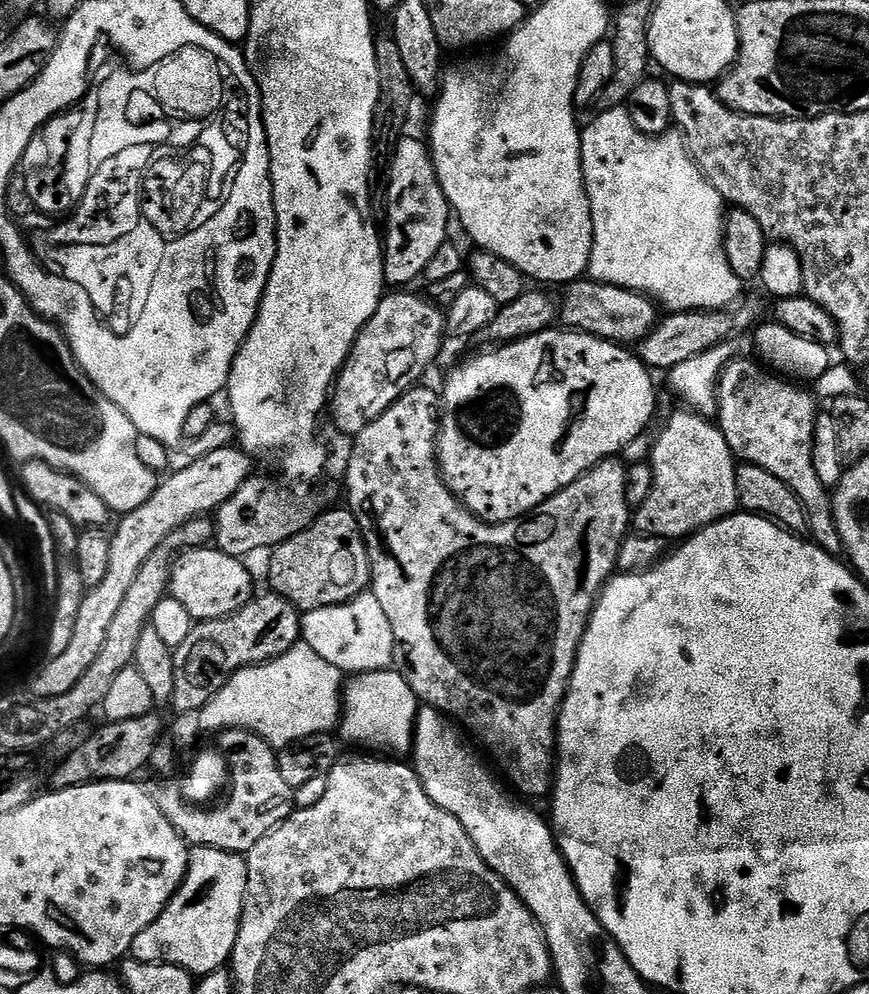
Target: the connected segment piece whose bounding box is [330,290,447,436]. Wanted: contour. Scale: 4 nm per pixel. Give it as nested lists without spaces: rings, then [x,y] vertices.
[[[396,290],[387,293],[380,300],[377,310],[370,318],[370,322],[359,332],[352,347],[347,362],[341,368],[334,385],[330,400],[330,416],[335,426],[344,434],[355,436],[374,421],[401,396],[420,382],[422,374],[429,368],[442,348],[444,336],[447,333],[447,319],[443,309],[437,307],[425,297],[408,294],[406,290]]]

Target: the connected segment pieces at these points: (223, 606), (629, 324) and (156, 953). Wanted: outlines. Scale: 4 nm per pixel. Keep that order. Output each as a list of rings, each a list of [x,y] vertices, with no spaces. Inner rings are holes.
[[[205,546],[203,548],[185,548],[175,557],[172,565],[172,579],[170,581],[170,596],[177,600],[190,615],[193,621],[225,619],[247,606],[254,597],[252,591],[252,572],[246,566],[247,563],[238,557],[231,557],[223,553],[218,547]]]
[[[581,278],[567,285],[566,292],[568,297],[562,300],[562,324],[564,320],[565,329],[585,332],[621,346],[632,346],[646,338],[658,319],[657,305],[644,293],[631,292],[629,288],[597,284],[591,278]]]
[[[193,847],[188,854],[188,872],[180,889],[164,907],[164,912],[146,930],[136,932],[130,940],[130,956],[147,964],[173,964],[185,968],[193,977],[219,972],[231,961],[234,942],[240,929],[240,915],[244,909],[244,895],[248,881],[248,865],[243,855],[213,848]]]

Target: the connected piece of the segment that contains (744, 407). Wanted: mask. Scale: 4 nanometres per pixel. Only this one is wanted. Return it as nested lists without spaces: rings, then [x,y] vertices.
[[[733,358],[720,372],[720,379],[716,382],[716,411],[720,416],[718,427],[730,446],[733,457],[739,458],[745,464],[753,464],[778,478],[796,495],[798,502],[804,507],[808,519],[807,535],[813,544],[820,545],[825,552],[839,557],[844,552],[844,543],[838,534],[838,526],[834,522],[832,497],[829,489],[818,482],[818,473],[814,471],[814,428],[816,426],[816,400],[807,392],[807,387],[793,382],[771,370],[763,363],[752,360]]]

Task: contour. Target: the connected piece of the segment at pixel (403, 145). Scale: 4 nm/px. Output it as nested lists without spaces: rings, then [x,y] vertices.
[[[405,135],[395,144],[394,151],[391,153],[391,161],[386,169],[386,178],[388,176],[388,204],[386,203],[386,223],[388,225],[383,225],[382,228],[382,243],[384,245],[384,279],[389,285],[392,286],[410,286],[406,284],[412,284],[417,279],[418,281],[423,277],[426,266],[429,265],[430,260],[437,253],[438,248],[444,244],[445,241],[449,239],[450,234],[448,234],[448,216],[450,220],[450,209],[448,207],[448,199],[446,194],[442,190],[442,186],[438,182],[436,177],[436,171],[432,165],[432,153],[425,141],[423,139],[415,140],[414,137]]]

